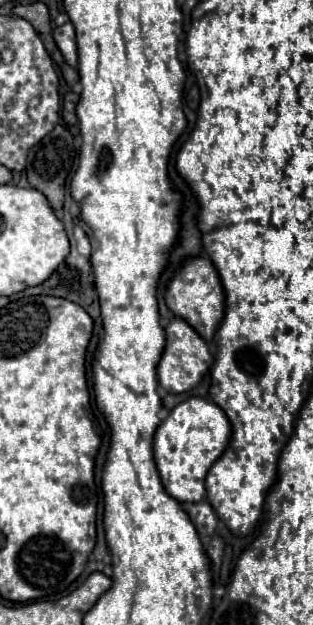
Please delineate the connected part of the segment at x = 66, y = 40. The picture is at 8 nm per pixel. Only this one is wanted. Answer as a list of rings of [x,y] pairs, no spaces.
[[[66,22],[66,24],[58,26],[58,28],[54,30],[54,40],[56,40],[56,44],[58,44],[64,60],[66,60],[72,68],[76,68],[76,66],[78,66],[78,52],[76,52],[76,36],[74,36],[74,26],[72,26],[72,22]]]

